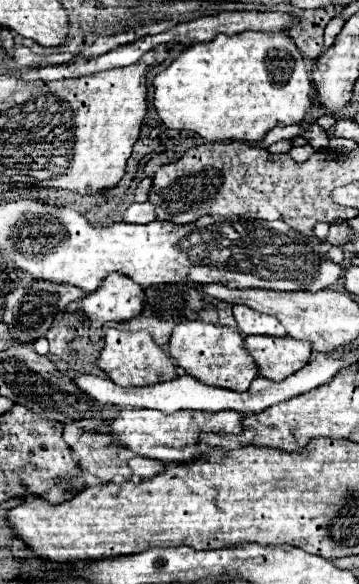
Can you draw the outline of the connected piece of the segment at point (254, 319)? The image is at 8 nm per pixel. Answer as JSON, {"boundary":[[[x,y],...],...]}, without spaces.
{"boundary":[[[236,304],[234,306],[234,318],[238,324],[238,330],[246,336],[250,334],[266,334],[266,336],[286,336],[286,330],[282,330],[282,324],[274,316],[266,316],[258,310],[252,310],[248,306]]]}

